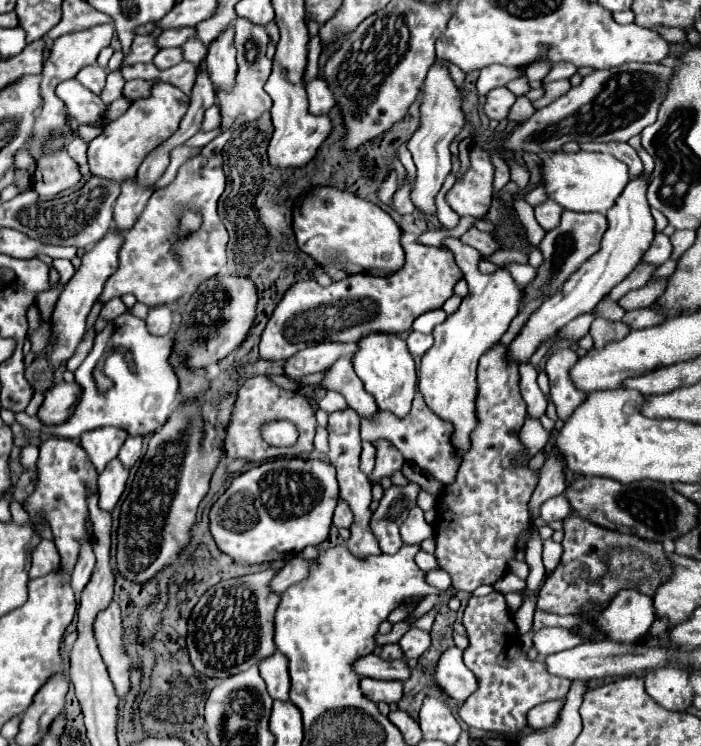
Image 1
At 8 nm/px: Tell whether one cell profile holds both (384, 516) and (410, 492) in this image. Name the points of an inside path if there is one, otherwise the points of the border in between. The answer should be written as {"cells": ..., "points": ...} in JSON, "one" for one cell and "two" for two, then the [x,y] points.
{"cells":"one","points":[[399,506]]}

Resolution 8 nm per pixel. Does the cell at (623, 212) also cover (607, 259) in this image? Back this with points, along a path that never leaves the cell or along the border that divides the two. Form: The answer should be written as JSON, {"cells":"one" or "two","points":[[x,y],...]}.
{"cells":"one","points":[[615,236],[605,256]]}

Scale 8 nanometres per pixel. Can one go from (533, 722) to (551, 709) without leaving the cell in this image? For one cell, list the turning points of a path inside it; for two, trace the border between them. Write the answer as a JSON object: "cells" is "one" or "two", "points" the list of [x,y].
{"cells":"one","points":[[534,721]]}

